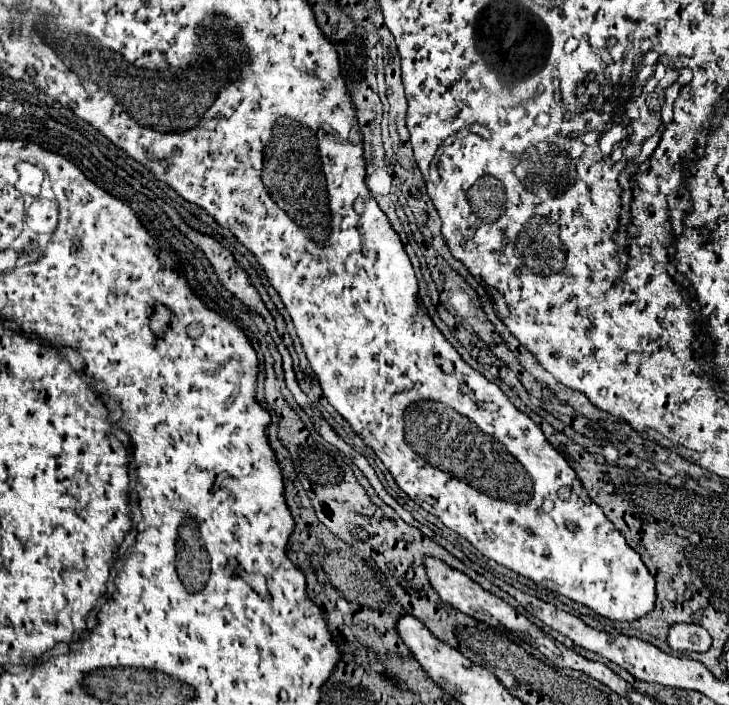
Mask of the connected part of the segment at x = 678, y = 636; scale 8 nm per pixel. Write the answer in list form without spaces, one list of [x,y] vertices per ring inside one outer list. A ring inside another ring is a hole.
[[[679,622],[669,628],[667,644],[677,652],[705,652],[711,646],[711,636],[699,624]]]

